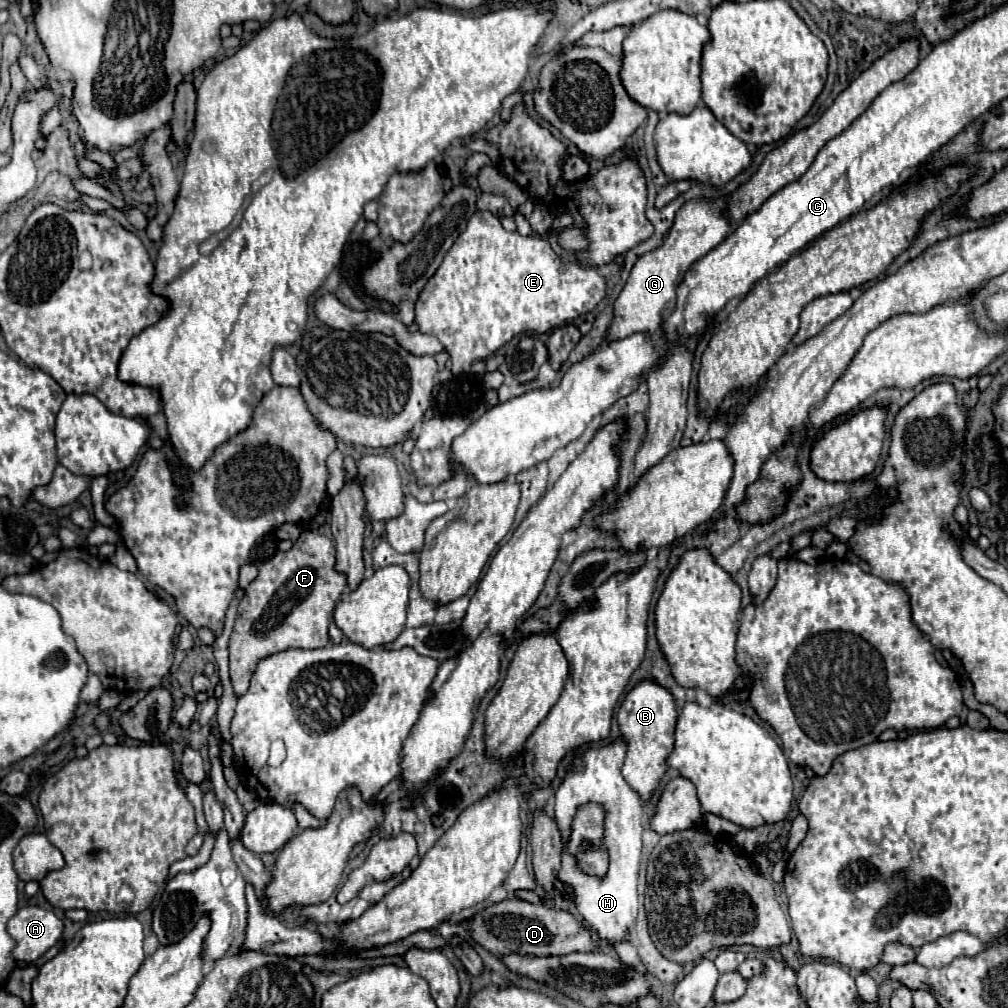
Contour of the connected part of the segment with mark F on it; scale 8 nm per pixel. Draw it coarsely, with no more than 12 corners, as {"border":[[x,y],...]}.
{"border":[[329,537],[259,567],[229,639],[237,697],[259,659],[319,649],[347,589]]}

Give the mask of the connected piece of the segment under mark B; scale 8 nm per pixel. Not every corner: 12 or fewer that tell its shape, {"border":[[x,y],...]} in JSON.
{"border":[[655,679],[625,695],[623,777],[647,801],[675,747],[675,697]]}

